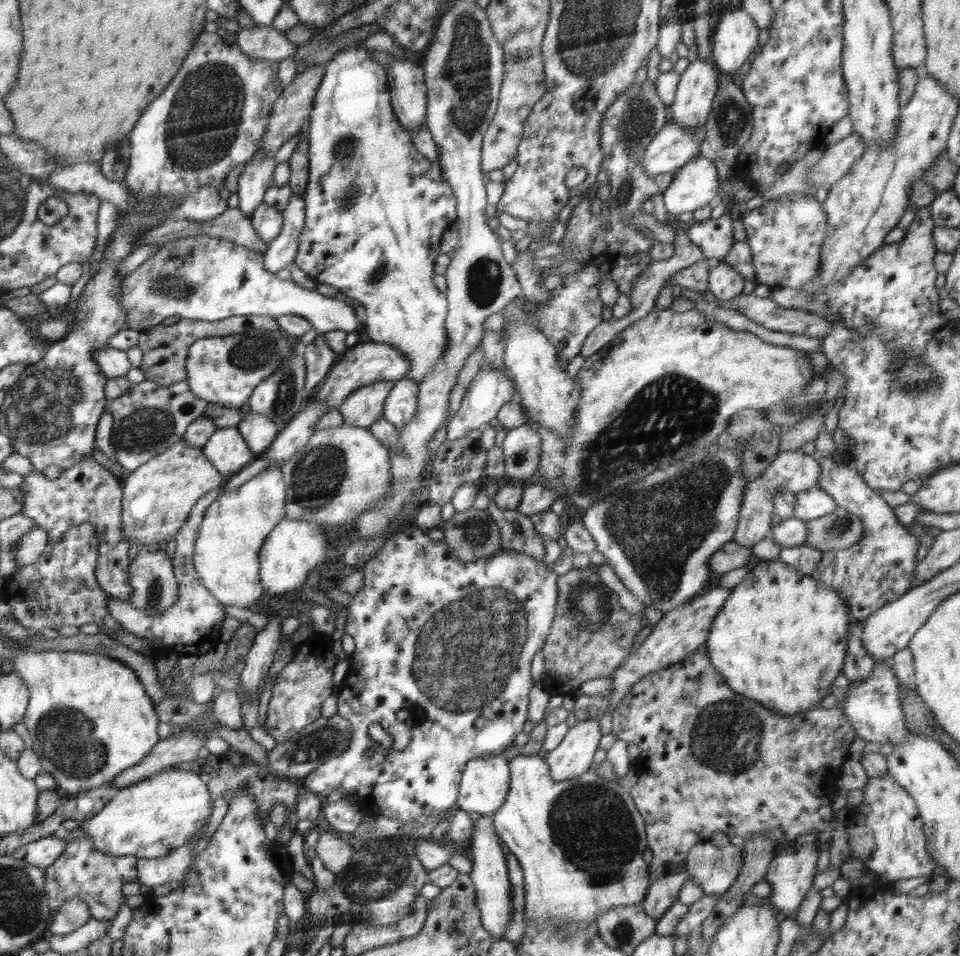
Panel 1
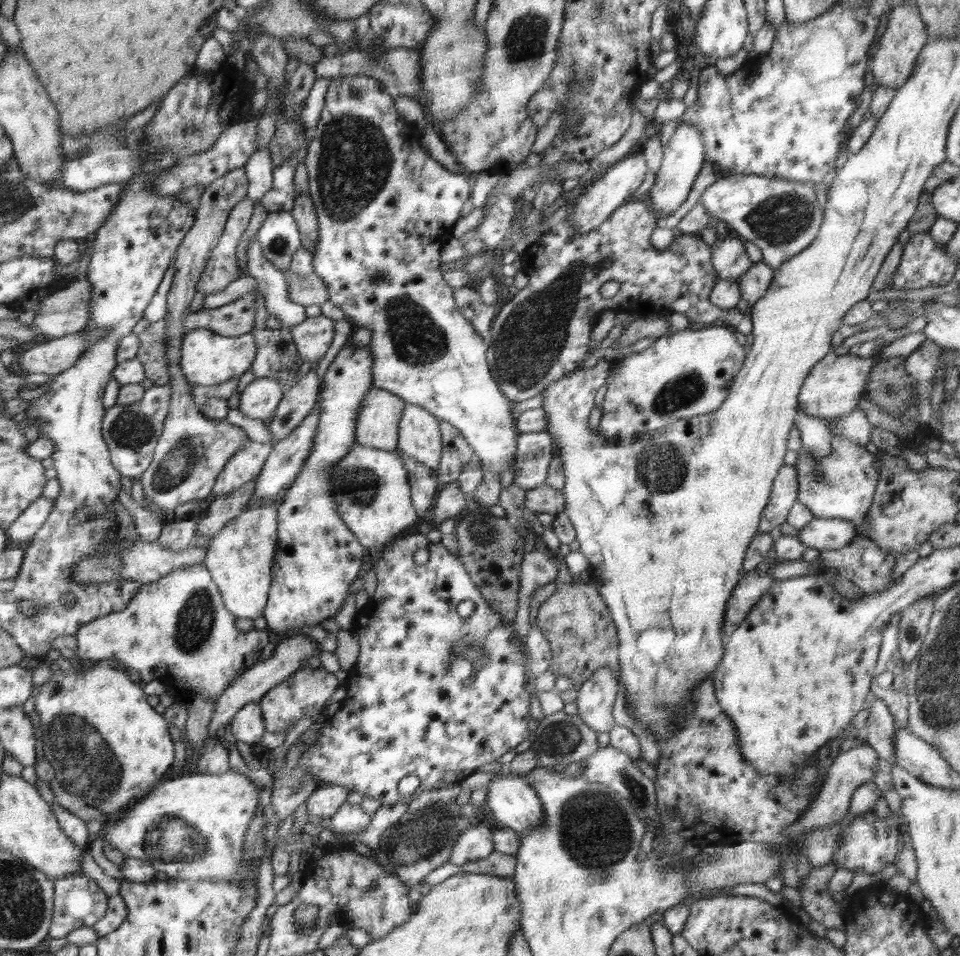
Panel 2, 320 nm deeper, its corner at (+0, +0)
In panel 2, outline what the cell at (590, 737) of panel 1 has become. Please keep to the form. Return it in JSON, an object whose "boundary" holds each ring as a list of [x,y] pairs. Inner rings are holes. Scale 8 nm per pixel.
{"boundary":[[[602,667],[594,671],[594,674],[582,686],[577,687],[577,715],[597,734],[609,732],[616,725],[612,717],[612,706],[618,694],[617,682],[618,679],[613,675],[611,668]]]}

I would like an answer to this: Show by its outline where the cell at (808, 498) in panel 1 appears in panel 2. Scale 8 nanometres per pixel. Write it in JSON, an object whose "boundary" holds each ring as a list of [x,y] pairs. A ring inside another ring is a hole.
{"boundary":[[[834,434],[828,456],[815,457],[803,446],[798,453],[795,463],[799,490],[797,501],[808,507],[814,517],[848,519],[853,522],[866,516],[879,479],[875,455],[865,446]]]}

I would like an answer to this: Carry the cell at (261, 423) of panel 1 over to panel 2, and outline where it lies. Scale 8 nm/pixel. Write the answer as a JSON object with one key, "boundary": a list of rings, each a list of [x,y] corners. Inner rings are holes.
{"boundary":[[[255,378],[239,393],[239,409],[250,418],[268,423],[284,393],[276,379]]]}

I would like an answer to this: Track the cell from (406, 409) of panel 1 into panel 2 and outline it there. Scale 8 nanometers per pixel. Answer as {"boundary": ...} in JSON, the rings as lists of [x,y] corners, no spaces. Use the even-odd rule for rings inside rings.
{"boundary":[[[405,403],[404,410],[399,422],[397,450],[405,454],[408,458],[417,460],[424,466],[429,466],[434,472],[434,478],[437,475],[443,444],[441,441],[441,432],[439,429],[439,419],[425,408],[417,404]]]}

